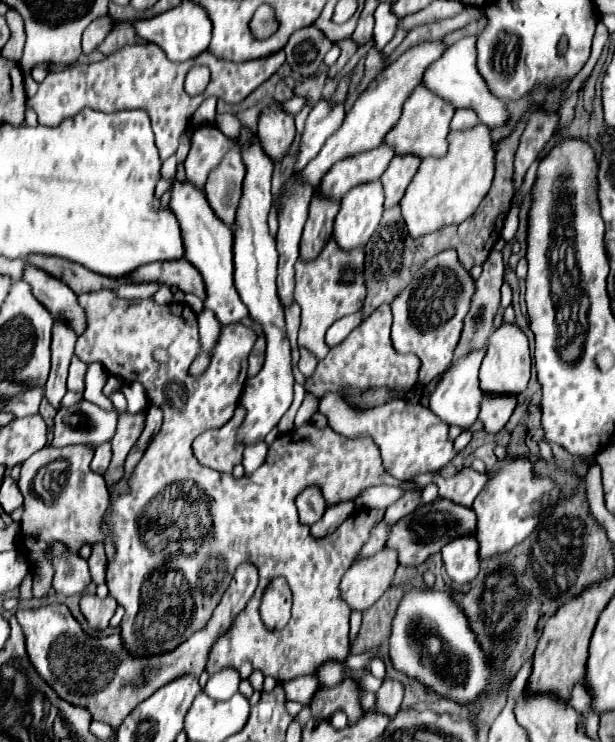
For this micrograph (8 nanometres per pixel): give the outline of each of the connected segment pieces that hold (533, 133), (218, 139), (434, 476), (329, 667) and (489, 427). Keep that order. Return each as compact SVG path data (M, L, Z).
M534 113L528 123L526 129L520 137L518 149L516 149L516 157L514 157L514 203L516 197L520 193L520 187L524 183L524 175L528 171L528 167L538 159L538 155L546 149L548 141L554 135L554 127L558 123L558 113Z
M202 125L194 131L192 135L192 149L188 153L188 159L184 161L186 175L188 179L196 185L202 187L206 183L208 173L218 167L226 151L232 147L242 149L242 143L236 143L228 137L224 137L214 125Z
M466 465L462 471L458 471L456 475L448 477L448 479L444 479L440 473L428 473L428 475L418 475L412 481L420 487L426 487L428 483L434 483L438 487L438 497L440 499L448 499L452 503L472 507L476 495L486 485L488 475L482 475L482 473L474 471L470 465Z
M324 663L324 667L320 671L316 671L316 677L320 679L322 687L334 687L336 683L342 681L342 663Z
M484 395L482 409L480 409L480 419L484 423L484 429L488 433L498 433L510 419L514 407L516 407L516 397Z

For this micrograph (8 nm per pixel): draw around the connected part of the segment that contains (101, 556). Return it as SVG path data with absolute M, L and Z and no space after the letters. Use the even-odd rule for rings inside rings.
M102 545L92 547L92 555L88 559L90 563L90 571L92 571L92 579L96 585L104 583L104 573L106 573L106 553Z

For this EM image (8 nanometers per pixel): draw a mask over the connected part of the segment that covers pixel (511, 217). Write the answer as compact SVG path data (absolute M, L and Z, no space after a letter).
M512 205L510 213L508 213L506 221L504 221L502 239L504 239L506 243L510 243L510 241L514 239L514 235L516 235L516 227L518 227L518 211L520 211L520 207L518 207L518 205Z

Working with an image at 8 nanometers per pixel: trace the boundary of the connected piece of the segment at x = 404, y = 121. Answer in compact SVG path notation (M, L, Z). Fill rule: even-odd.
M424 85L416 87L416 91L406 99L404 111L396 127L386 135L384 143L392 145L396 149L396 155L418 155L418 157L442 157L448 151L448 133L450 133L450 121L456 107L438 97L436 93L428 91Z

